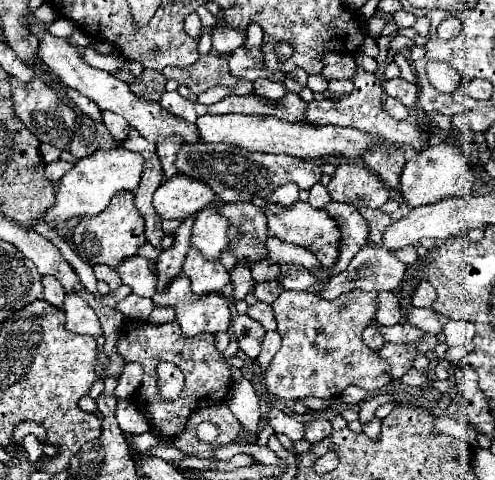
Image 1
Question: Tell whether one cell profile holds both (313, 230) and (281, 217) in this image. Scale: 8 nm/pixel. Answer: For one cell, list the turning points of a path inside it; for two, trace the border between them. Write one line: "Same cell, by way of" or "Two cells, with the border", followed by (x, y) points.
Same cell, by way of (313, 227)

